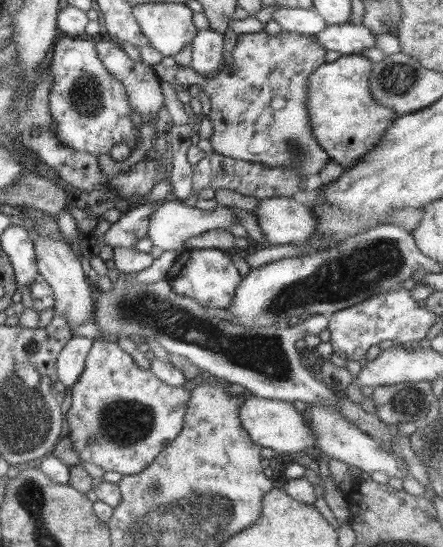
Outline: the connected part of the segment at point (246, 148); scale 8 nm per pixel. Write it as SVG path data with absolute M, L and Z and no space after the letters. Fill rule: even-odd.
M265 30L240 34L236 37L230 66L223 64L211 76L193 75L193 78L188 78L188 82L196 84L201 94L209 98L210 111L206 117L212 126L212 135L208 138L212 151L237 161L259 163L265 167L289 168L304 177L319 173L329 161L329 157L324 150L321 150L311 134L306 109L306 78L320 64L325 63L323 58L325 51L311 35L289 31L269 35ZM275 96L281 96L285 100L283 109L271 108L269 102Z

